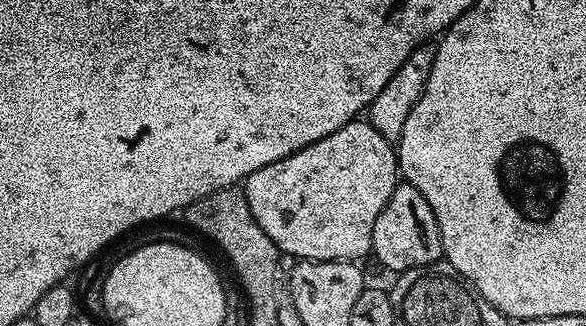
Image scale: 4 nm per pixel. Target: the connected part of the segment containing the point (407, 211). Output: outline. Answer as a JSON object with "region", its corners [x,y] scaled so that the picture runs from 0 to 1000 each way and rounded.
{"region":[[[681,561],[669,607],[662,607],[655,644],[648,644],[648,669],[642,669],[642,693],[635,706],[635,785],[667,840],[744,810],[756,794],[744,656],[737,656],[737,632],[730,632],[724,595],[717,595],[710,571]]]}

